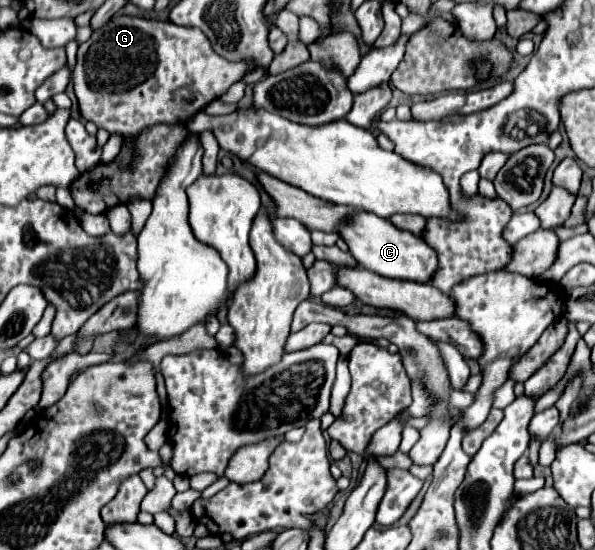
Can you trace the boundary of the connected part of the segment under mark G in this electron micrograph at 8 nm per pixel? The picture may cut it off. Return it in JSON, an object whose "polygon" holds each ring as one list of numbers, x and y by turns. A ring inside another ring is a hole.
{"polygon":[[114,16,80,44,72,82,80,116,110,134,120,134,124,140,122,152,118,154,120,168,132,168,138,156,134,140,144,128,154,124,186,124,248,70,252,66,246,62,228,62,218,56,198,28]]}

